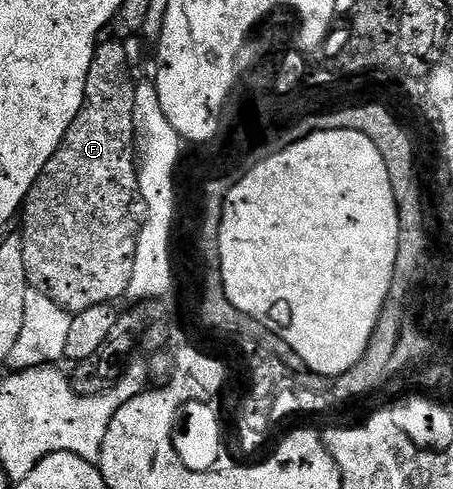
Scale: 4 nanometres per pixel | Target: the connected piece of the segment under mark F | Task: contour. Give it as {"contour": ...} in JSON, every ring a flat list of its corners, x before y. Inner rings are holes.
{"contour":[[103,42,95,50,94,60,90,66,90,76,86,82,86,100,64,141,56,149,56,153,48,161,48,165,42,171,42,175,32,185,25,203,22,205,20,220,22,219,22,252,24,253,24,269,26,270,26,282,31,288,46,294,48,298,69,313,87,311,96,305,105,303,113,304,114,299,118,299,127,294,129,281,133,275,133,259,138,243,138,232,140,228,139,220,134,220,134,202,139,202,139,168,136,166,136,132,133,121,133,99,136,84,135,77,130,76,130,63,126,60,126,51,118,43]]}

